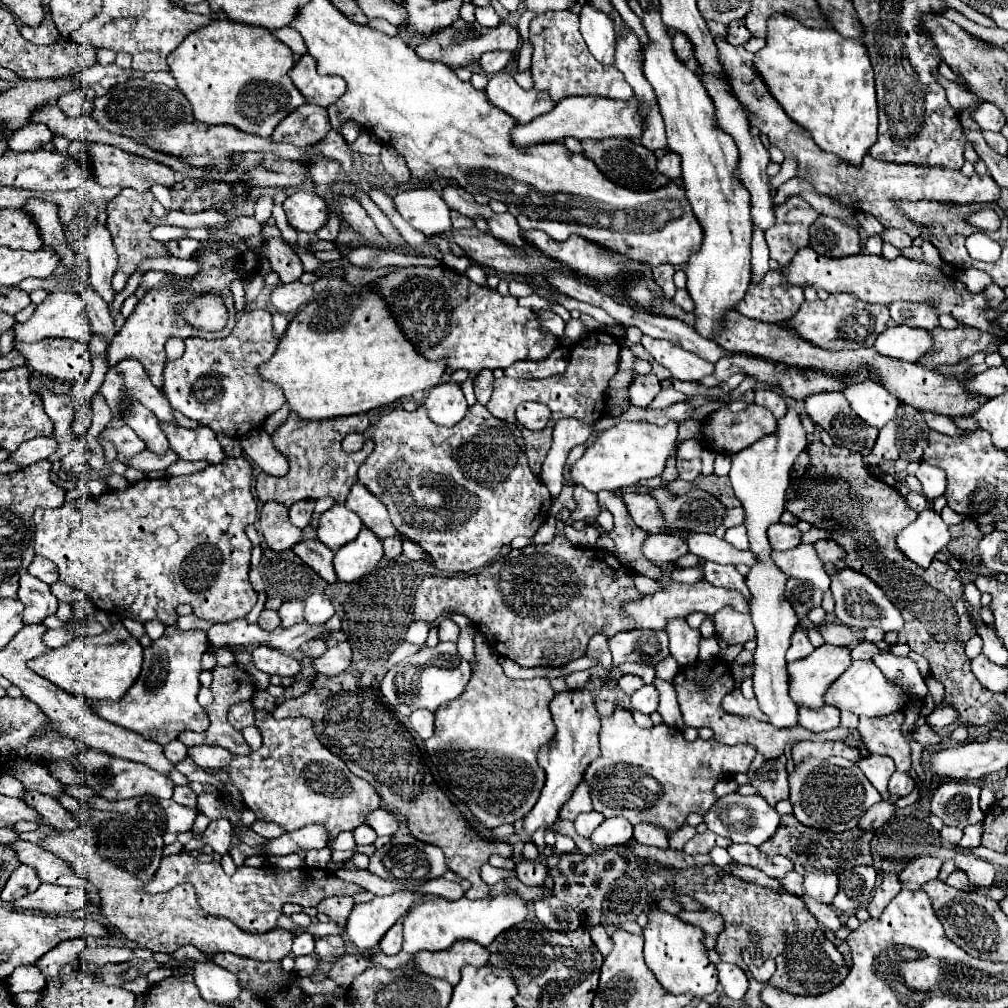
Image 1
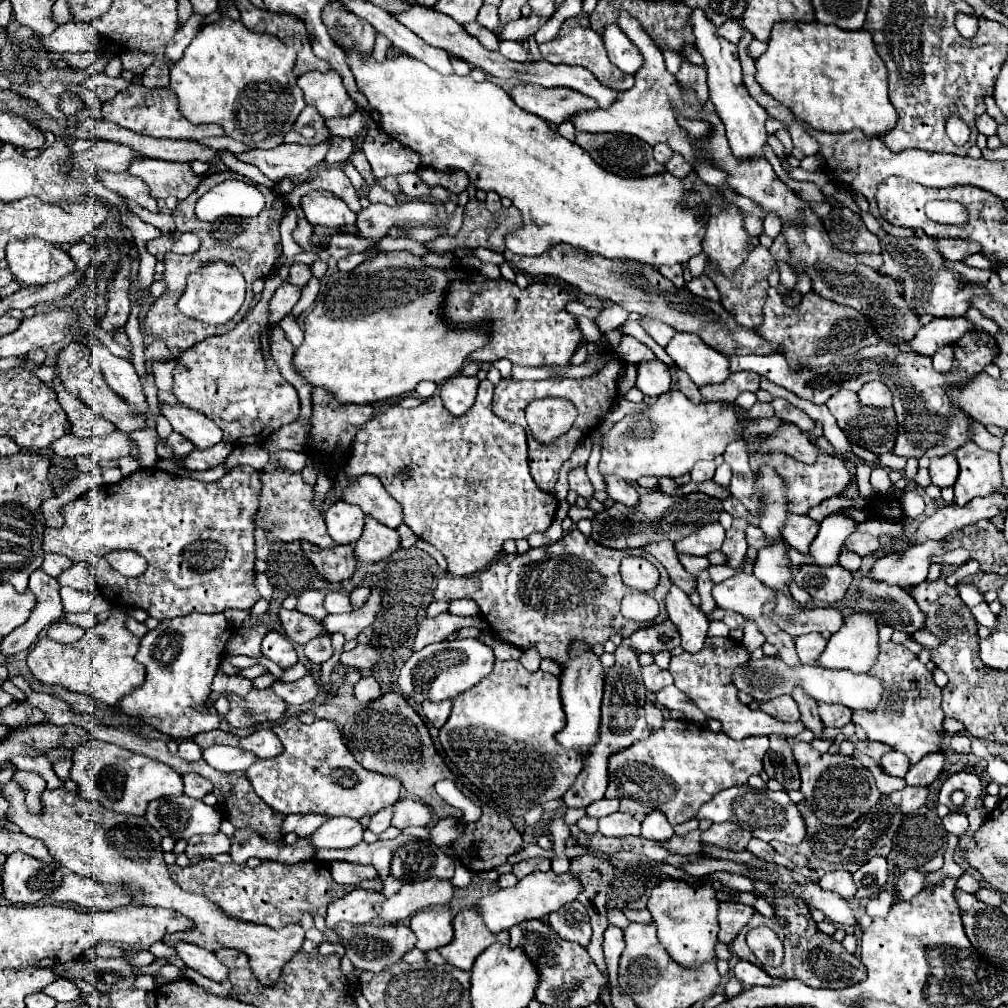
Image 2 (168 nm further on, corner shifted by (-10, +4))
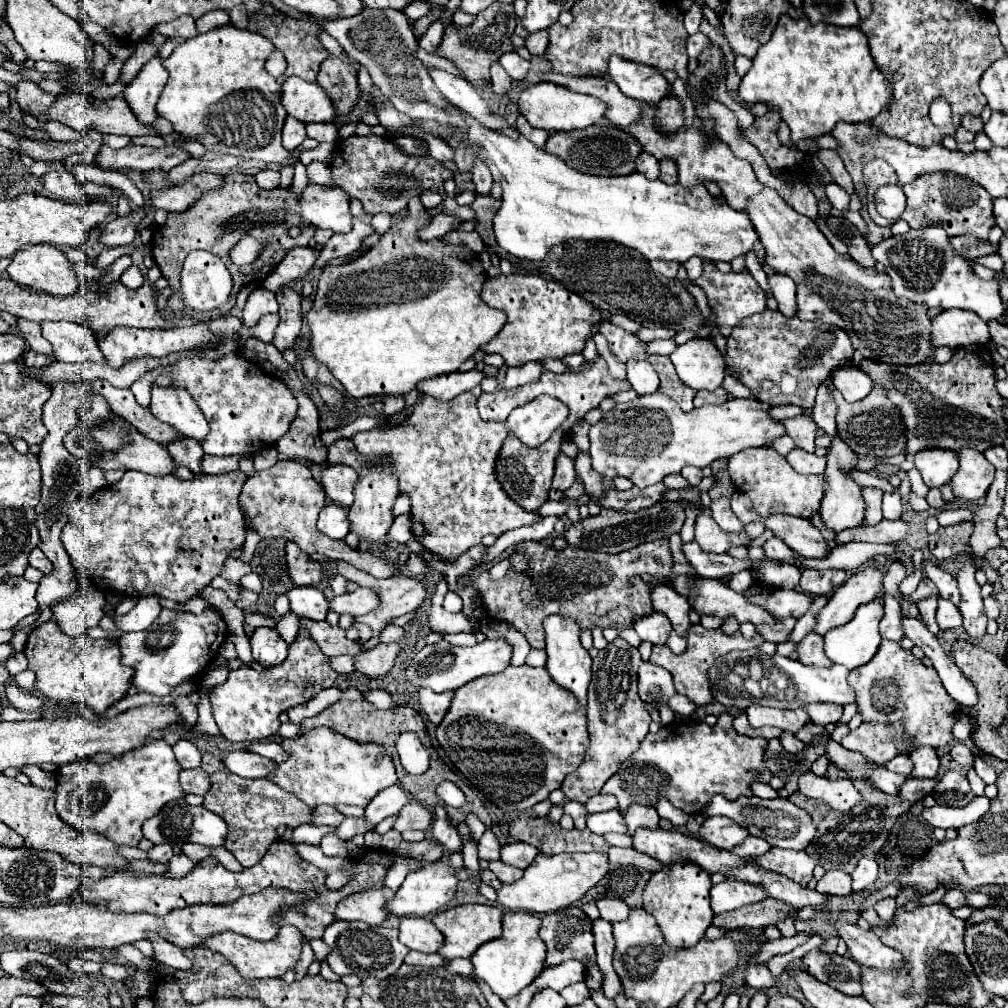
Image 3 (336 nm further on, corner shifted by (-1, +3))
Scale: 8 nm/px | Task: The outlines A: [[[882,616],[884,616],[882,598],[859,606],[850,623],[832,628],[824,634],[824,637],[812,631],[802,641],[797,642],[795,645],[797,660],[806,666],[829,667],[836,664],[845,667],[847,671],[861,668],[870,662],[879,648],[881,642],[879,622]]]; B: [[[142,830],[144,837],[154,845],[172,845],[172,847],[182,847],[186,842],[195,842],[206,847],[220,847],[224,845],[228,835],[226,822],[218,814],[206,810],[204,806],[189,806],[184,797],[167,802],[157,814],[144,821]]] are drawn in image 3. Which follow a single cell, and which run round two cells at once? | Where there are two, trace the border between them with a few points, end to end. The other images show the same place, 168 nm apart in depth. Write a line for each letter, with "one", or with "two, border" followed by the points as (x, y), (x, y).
A: two, border (823, 637), (823, 650), (831, 664)
B: one

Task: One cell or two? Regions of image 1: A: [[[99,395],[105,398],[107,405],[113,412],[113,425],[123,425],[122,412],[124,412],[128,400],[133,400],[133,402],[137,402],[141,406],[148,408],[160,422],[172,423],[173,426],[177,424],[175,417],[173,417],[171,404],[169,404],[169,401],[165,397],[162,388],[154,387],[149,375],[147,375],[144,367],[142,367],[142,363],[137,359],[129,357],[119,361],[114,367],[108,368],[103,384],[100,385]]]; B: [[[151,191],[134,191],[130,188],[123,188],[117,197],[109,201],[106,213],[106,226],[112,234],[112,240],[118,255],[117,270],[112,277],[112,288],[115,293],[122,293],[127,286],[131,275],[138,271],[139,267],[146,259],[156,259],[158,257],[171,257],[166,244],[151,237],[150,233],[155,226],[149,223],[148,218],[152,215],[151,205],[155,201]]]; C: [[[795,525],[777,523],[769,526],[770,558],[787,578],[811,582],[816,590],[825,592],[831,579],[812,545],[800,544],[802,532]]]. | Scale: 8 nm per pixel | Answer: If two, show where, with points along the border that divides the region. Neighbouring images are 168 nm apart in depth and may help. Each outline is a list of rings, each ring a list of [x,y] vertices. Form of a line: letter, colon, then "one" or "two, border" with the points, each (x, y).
A: one
B: one
C: two, border (800, 544), (782, 551), (772, 550)

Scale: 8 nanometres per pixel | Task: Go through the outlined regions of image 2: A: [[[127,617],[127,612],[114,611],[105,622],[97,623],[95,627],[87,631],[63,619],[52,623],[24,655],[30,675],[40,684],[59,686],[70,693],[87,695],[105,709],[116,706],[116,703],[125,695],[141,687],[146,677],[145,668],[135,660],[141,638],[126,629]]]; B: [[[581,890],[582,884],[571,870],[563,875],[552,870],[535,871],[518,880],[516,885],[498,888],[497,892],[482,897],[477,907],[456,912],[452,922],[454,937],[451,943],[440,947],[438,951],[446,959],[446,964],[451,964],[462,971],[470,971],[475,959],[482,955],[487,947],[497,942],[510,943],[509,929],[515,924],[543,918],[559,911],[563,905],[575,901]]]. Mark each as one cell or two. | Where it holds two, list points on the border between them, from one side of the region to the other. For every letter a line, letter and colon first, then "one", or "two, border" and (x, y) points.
A: two, border (86, 631), (76, 640), (69, 643), (57, 642), (43, 634)
B: two, border (477, 907), (484, 924), (489, 930), (495, 933), (500, 930), (508, 930)

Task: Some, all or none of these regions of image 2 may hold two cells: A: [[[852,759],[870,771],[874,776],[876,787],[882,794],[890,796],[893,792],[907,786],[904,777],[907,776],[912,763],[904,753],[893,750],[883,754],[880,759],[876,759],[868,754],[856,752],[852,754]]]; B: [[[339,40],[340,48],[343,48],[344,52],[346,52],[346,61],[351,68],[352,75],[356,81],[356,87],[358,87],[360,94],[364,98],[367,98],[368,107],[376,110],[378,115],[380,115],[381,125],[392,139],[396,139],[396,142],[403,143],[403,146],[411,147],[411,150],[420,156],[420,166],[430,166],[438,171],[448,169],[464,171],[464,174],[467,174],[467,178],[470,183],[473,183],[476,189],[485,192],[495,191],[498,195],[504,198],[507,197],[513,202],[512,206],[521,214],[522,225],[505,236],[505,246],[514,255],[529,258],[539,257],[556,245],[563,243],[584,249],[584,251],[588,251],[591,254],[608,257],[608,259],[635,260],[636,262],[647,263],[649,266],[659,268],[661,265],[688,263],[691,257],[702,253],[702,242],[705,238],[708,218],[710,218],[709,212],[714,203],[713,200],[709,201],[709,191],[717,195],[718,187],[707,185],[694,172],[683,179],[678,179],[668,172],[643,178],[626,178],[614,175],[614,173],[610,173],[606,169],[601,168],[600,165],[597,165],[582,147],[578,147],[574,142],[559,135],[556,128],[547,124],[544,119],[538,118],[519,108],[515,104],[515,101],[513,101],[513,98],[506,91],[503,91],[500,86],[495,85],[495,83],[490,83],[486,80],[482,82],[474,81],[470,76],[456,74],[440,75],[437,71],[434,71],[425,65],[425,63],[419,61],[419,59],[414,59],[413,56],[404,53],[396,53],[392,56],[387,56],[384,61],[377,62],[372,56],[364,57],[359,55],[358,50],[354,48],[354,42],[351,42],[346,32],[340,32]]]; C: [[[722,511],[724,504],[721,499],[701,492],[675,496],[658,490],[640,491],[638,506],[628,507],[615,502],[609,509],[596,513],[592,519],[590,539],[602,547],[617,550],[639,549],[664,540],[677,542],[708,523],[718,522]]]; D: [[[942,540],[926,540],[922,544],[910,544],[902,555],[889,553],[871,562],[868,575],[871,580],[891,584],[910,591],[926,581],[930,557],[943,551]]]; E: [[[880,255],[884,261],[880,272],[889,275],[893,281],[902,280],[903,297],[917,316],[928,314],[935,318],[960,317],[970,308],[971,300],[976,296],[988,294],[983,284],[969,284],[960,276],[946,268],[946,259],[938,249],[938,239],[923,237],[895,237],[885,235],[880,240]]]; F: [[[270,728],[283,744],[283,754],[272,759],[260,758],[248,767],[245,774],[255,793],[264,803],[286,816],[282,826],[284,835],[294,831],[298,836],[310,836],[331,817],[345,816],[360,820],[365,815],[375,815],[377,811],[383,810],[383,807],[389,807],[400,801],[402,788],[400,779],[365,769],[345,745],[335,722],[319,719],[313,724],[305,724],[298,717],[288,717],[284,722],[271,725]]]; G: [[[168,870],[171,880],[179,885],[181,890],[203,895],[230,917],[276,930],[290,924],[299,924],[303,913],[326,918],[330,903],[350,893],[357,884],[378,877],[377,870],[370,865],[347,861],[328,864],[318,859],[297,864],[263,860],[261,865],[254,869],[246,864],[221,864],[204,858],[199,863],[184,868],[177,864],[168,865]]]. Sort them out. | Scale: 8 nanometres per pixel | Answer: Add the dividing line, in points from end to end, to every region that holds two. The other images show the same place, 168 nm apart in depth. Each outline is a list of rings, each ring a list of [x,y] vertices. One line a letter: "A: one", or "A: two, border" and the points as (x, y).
A: two, border (879, 759), (879, 764), (887, 773), (903, 778)
B: one
C: one
D: one
E: one
F: two, border (285, 815), (290, 813), (323, 813), (330, 817)
G: two, border (328, 864), (330, 875), (337, 882), (350, 884), (354, 887)

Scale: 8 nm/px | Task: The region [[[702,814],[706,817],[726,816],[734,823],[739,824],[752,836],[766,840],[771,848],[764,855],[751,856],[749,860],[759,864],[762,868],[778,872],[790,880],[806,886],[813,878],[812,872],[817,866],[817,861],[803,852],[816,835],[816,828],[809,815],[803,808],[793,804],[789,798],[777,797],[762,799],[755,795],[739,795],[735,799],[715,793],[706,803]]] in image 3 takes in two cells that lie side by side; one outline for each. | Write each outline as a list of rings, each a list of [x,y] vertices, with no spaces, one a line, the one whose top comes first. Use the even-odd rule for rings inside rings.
[[[715,793],[704,806],[702,814],[706,817],[726,816],[742,828],[746,828],[752,836],[766,840],[771,847],[804,851],[816,835],[811,815],[793,804],[789,798],[762,799],[755,795],[739,795],[731,799],[721,793]]]
[[[771,847],[762,856],[751,856],[749,860],[762,868],[787,876],[801,886],[806,886],[812,880],[812,872],[817,866],[817,861],[806,852],[777,847]]]

